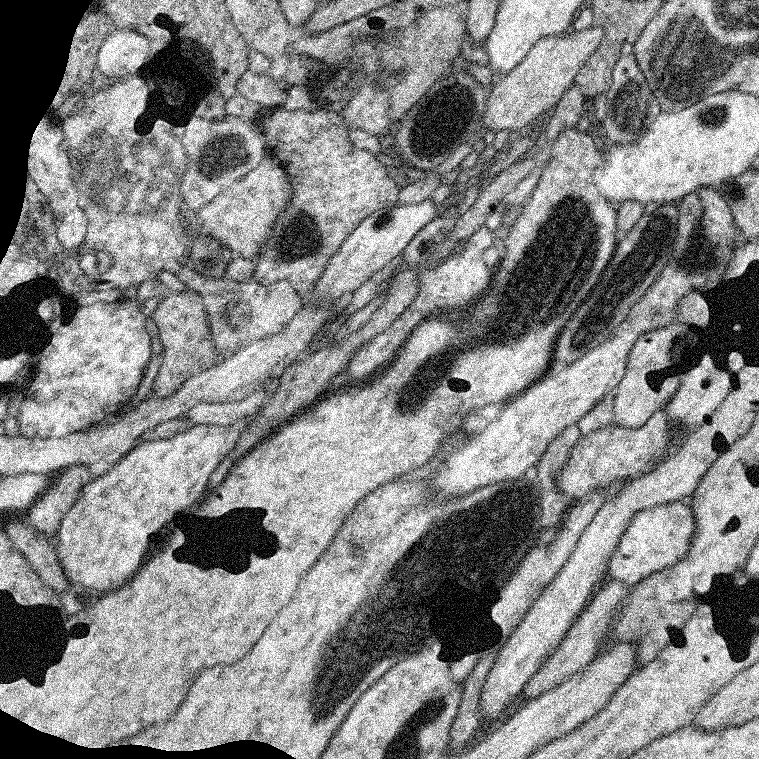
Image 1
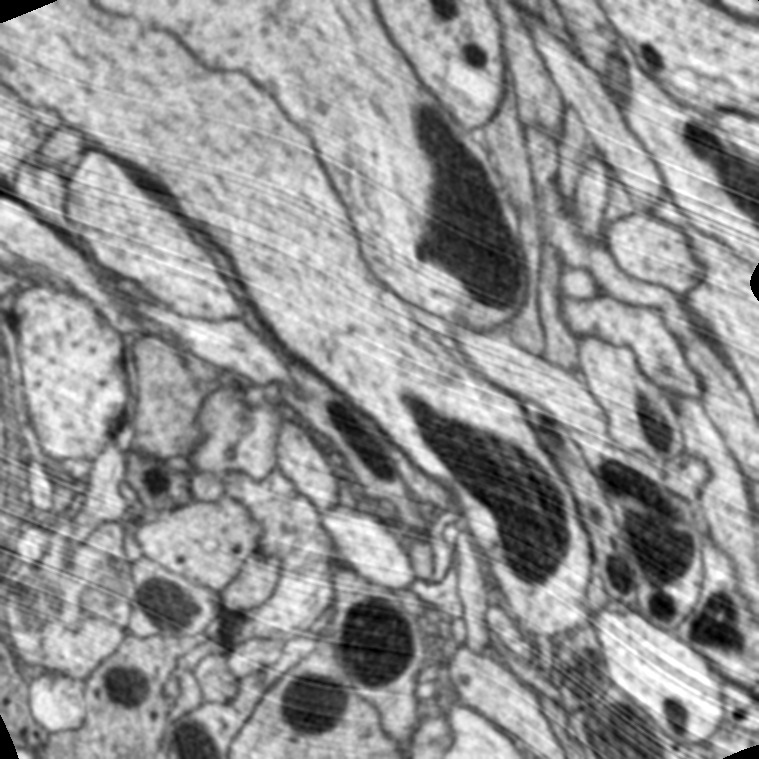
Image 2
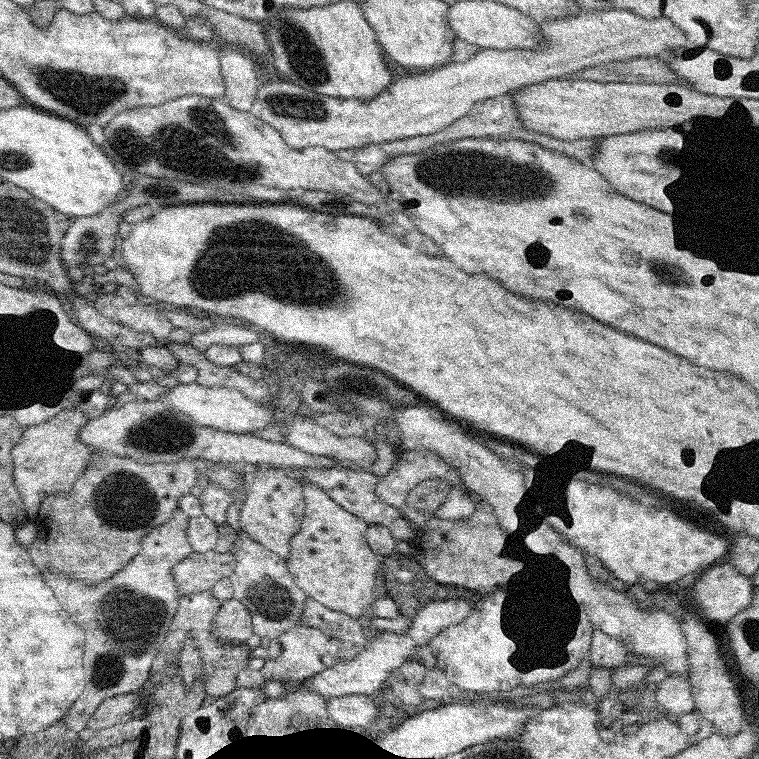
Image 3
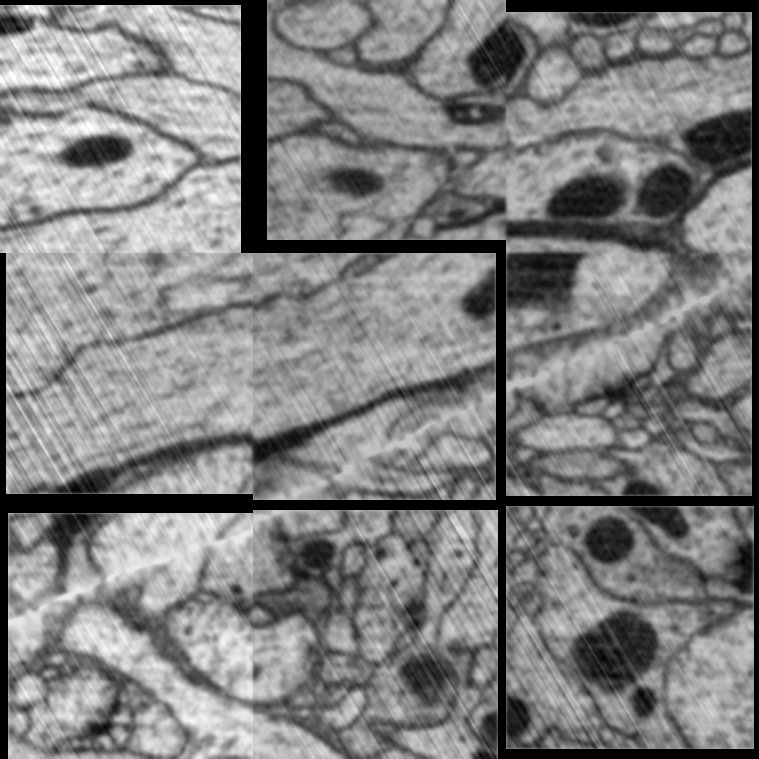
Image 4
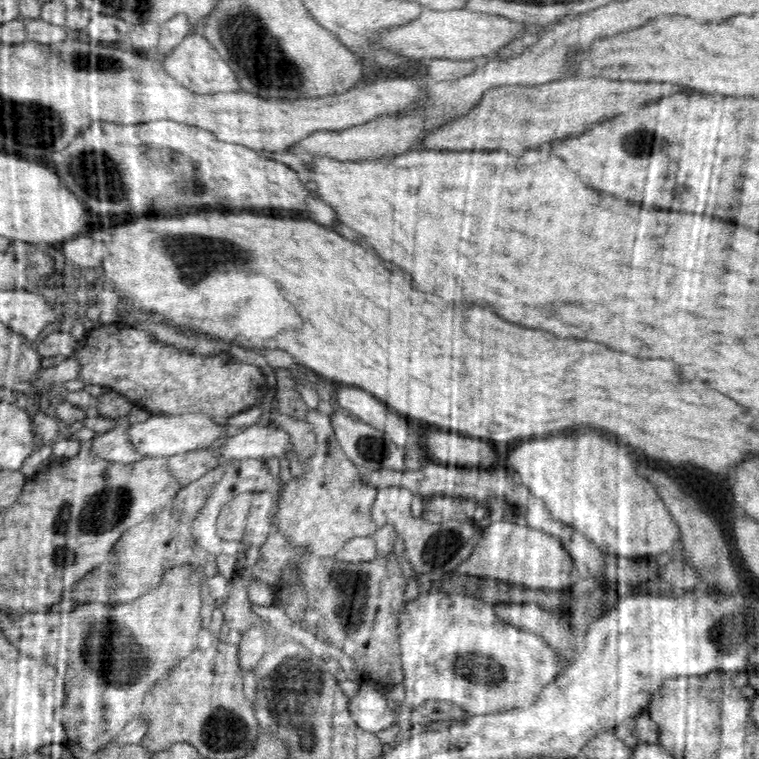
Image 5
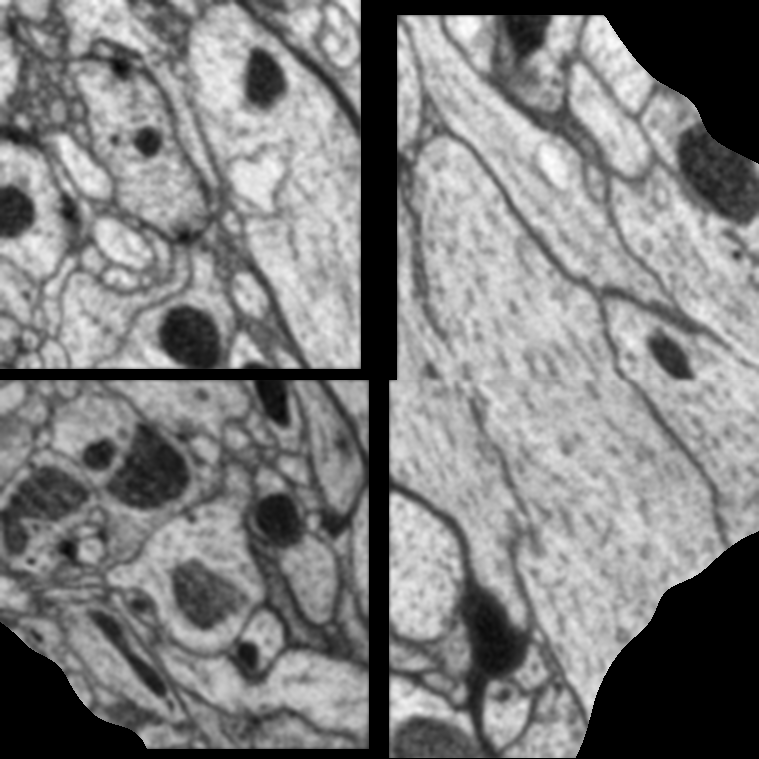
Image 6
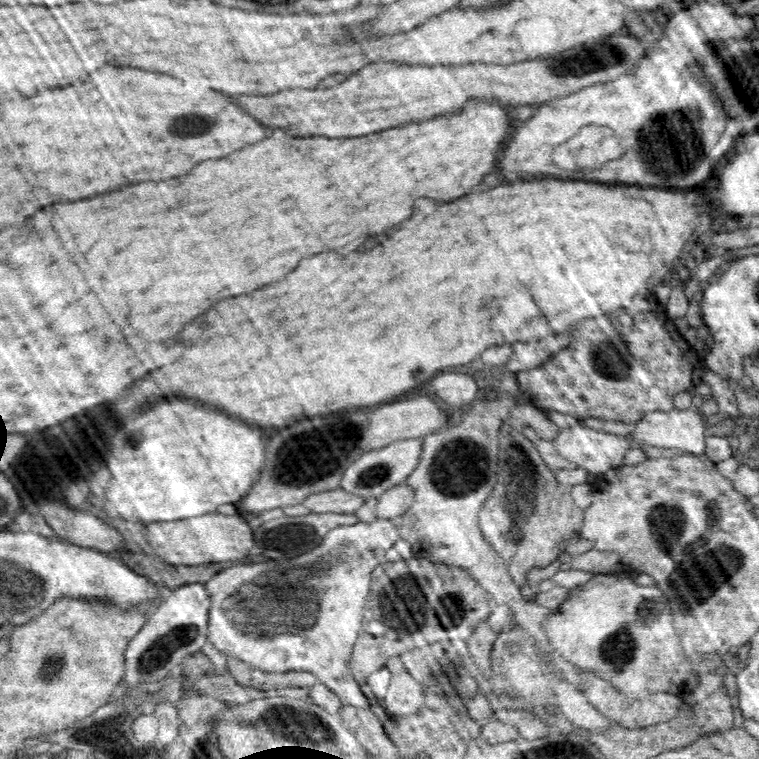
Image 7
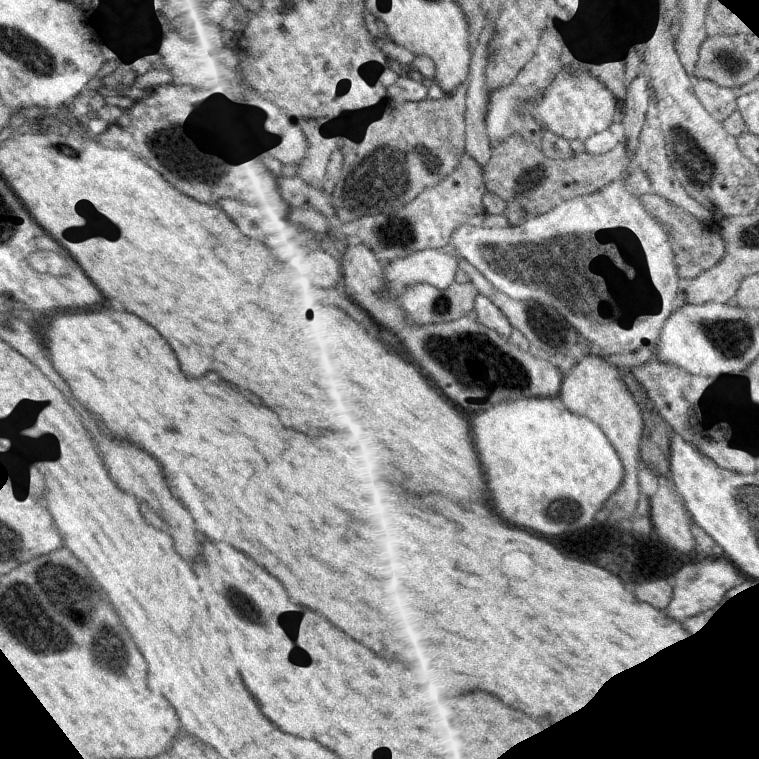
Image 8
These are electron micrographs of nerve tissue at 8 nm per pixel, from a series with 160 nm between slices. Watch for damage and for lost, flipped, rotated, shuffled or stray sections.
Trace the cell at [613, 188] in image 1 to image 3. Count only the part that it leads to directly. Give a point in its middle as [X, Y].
[53, 159]

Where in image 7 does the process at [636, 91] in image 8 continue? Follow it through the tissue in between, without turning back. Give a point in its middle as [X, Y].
[285, 614]

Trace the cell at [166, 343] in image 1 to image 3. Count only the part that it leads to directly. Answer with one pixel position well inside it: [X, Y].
[473, 554]

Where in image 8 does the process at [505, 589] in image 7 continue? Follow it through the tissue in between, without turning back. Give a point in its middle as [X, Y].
[429, 220]

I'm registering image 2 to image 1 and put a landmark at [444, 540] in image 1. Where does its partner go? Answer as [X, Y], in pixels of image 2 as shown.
[429, 230]

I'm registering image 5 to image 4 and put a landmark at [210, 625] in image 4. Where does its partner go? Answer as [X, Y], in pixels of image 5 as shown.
[553, 631]

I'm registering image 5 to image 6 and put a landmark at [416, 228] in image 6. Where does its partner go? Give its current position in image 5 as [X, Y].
[353, 233]

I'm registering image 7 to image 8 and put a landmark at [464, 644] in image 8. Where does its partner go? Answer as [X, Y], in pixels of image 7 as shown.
[78, 259]

